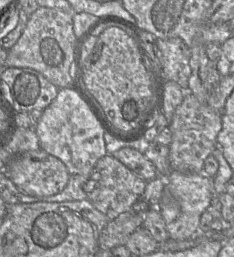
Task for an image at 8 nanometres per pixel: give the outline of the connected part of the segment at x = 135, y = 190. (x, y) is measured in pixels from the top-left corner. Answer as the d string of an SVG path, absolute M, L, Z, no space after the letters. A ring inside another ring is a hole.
M106 154L94 166L84 191L91 204L113 220L142 199L146 183L113 155Z

